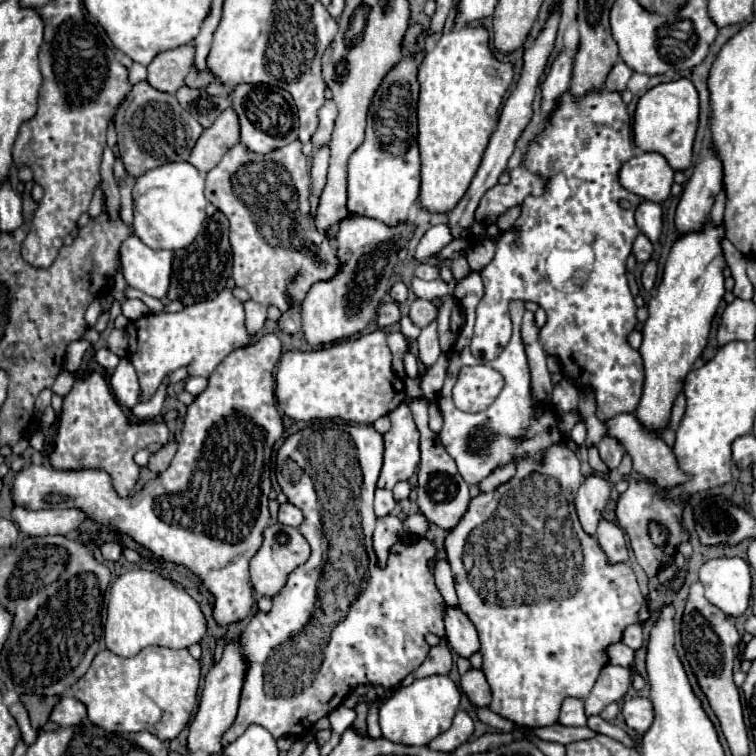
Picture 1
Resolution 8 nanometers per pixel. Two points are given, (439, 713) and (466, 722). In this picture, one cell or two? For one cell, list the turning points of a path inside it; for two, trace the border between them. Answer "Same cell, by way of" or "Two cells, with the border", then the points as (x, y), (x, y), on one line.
Two cells, with the border (429, 746), (429, 743), (437, 735), (451, 727), (453, 717), (459, 710)

